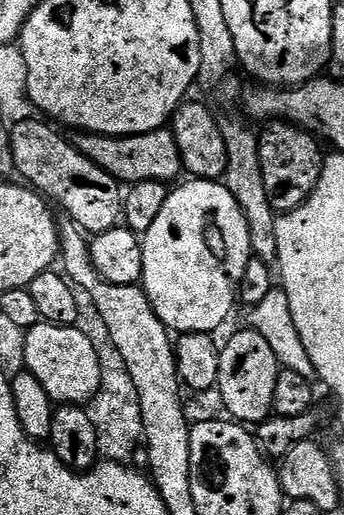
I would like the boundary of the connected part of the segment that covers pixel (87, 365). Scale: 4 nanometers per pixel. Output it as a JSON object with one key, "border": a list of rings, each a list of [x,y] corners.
{"border":[[[41,323],[35,325],[33,329],[27,330],[25,363],[27,372],[32,373],[34,379],[38,379],[38,383],[42,383],[42,387],[46,387],[46,395],[50,395],[50,399],[54,403],[83,406],[91,401],[92,396],[100,389],[100,364],[98,355],[94,351],[94,343],[90,343],[90,339],[86,339],[86,335],[82,335],[82,331],[73,326]]]}

